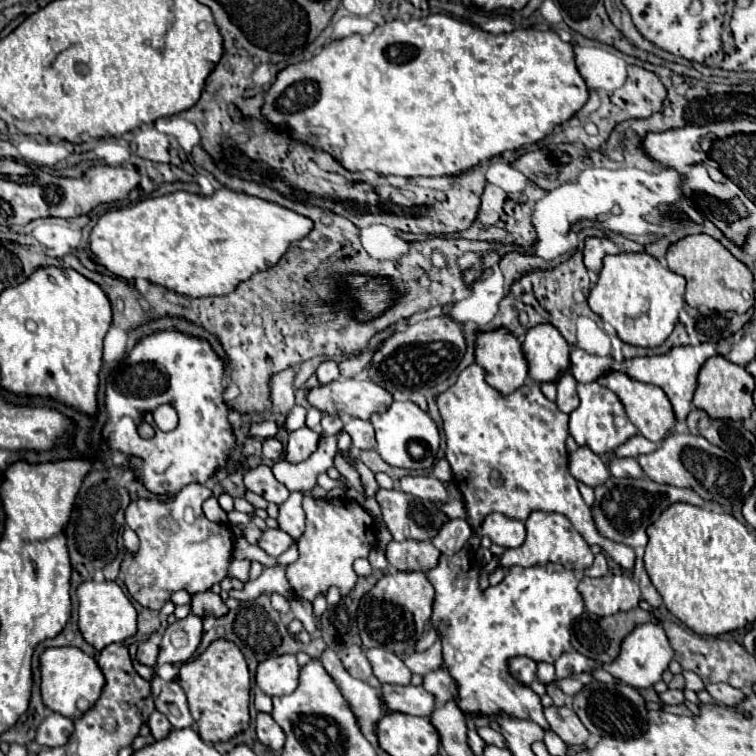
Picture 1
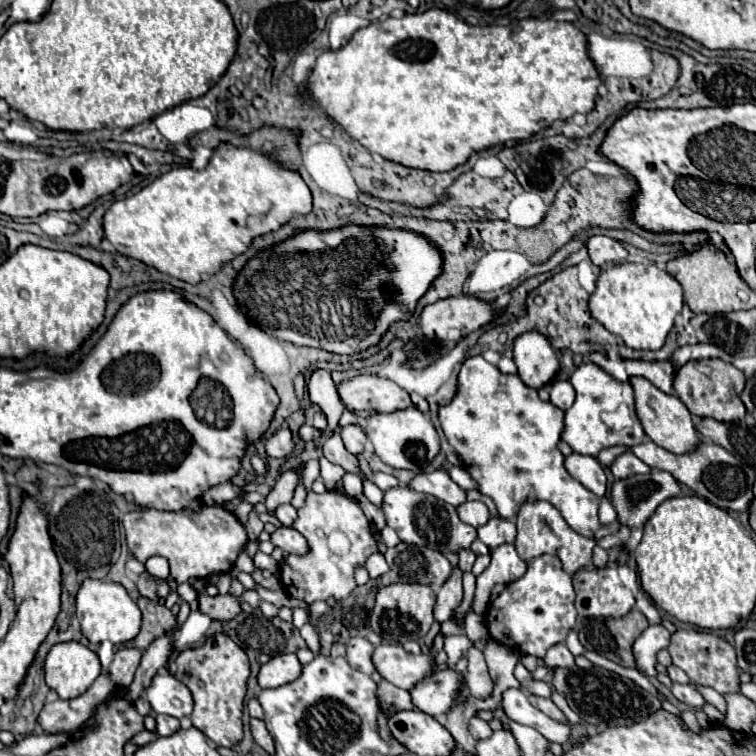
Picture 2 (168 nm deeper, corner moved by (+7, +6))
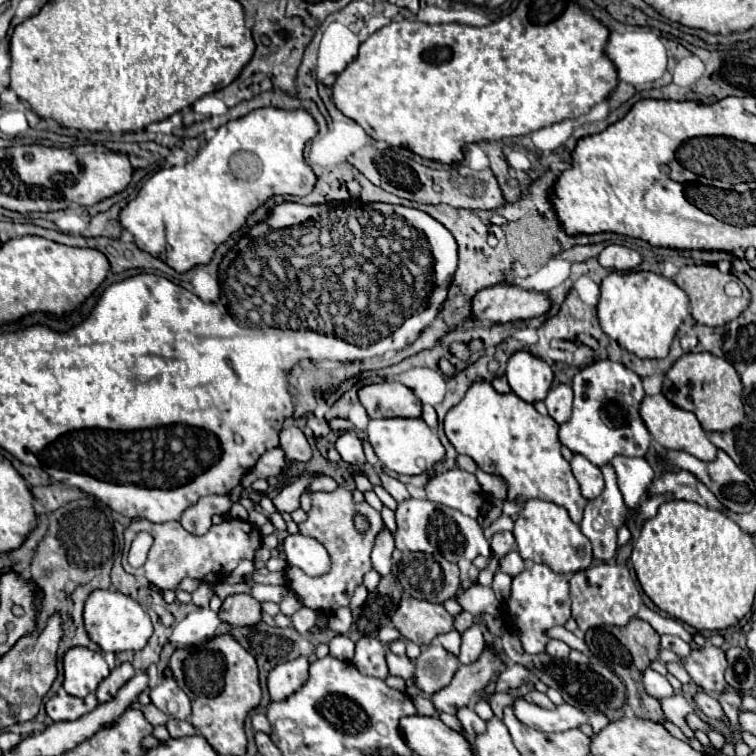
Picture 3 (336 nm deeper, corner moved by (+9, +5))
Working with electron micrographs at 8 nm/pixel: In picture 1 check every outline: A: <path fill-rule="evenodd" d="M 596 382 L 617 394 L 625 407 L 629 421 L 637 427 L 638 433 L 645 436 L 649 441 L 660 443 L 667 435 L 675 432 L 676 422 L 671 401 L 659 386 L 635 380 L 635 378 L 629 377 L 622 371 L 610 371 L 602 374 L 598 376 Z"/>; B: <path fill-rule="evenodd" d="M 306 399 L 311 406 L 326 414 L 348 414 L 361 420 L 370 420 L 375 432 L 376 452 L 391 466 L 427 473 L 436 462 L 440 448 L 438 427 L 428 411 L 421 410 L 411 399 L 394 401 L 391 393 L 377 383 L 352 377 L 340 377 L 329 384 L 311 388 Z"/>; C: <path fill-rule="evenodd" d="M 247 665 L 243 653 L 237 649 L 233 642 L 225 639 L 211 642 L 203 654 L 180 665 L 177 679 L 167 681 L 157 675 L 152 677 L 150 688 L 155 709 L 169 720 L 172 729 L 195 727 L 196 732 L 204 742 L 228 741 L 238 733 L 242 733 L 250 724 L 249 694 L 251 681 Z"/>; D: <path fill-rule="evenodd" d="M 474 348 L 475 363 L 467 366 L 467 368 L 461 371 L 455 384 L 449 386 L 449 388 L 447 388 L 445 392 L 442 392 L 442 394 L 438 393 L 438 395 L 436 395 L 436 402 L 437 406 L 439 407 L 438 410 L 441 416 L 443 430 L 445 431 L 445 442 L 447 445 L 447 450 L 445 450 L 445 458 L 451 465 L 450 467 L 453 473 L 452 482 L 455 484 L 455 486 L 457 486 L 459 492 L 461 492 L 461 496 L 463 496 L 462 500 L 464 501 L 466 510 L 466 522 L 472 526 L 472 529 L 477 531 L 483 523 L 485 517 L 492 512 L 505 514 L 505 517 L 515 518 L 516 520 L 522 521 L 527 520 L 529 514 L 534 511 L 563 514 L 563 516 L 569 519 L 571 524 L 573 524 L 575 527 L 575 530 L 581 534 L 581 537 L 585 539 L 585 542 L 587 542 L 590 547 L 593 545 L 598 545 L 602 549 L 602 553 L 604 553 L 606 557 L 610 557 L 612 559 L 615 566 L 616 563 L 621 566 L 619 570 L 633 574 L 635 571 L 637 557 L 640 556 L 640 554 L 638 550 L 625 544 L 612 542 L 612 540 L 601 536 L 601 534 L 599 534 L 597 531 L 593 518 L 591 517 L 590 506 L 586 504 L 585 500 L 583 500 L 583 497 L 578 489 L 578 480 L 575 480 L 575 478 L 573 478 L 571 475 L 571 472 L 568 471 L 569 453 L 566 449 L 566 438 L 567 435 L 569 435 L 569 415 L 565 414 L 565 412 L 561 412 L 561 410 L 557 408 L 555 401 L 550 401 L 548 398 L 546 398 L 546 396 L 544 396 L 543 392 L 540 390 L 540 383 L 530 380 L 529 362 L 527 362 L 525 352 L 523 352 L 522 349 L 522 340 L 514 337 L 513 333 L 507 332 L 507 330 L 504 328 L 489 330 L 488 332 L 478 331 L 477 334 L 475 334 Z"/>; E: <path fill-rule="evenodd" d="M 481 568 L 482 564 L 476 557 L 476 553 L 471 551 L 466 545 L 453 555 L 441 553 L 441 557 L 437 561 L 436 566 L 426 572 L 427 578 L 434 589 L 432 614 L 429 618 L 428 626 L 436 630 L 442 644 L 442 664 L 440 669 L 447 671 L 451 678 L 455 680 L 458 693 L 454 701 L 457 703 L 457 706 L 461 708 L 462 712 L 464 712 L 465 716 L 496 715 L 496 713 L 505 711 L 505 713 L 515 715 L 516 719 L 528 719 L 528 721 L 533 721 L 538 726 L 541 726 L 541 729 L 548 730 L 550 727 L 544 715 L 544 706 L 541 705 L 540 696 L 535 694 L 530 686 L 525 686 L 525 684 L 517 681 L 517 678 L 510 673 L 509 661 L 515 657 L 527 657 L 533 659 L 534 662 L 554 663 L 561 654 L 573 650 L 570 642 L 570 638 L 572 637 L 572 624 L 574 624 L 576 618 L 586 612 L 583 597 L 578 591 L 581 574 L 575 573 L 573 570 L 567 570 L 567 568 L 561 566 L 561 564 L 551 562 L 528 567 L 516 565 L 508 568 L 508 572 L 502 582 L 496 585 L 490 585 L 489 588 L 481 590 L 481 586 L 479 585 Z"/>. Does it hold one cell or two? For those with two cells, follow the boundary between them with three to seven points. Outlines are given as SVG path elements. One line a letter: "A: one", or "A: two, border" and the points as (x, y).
A: one
B: two, border (394, 401), (383, 411), (374, 413), (370, 419)
C: two, border (177, 678), (180, 687), (184, 691), (188, 710), (195, 726)
D: two, border (474, 363), (483, 368), (485, 380), (504, 394), (511, 393), (529, 380)
E: one

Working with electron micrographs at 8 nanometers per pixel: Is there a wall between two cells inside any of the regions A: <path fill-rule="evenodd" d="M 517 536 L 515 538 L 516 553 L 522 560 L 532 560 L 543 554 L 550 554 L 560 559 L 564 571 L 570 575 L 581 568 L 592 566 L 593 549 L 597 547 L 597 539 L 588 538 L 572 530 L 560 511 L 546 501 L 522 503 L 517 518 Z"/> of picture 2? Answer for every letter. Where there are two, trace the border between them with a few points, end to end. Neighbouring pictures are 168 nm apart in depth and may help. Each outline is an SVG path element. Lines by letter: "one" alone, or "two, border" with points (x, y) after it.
A: one

